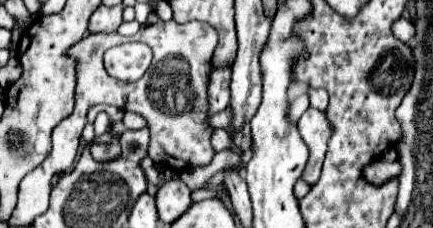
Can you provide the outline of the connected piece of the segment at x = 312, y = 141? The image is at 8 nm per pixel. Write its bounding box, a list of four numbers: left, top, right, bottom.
[297,109,333,185]

